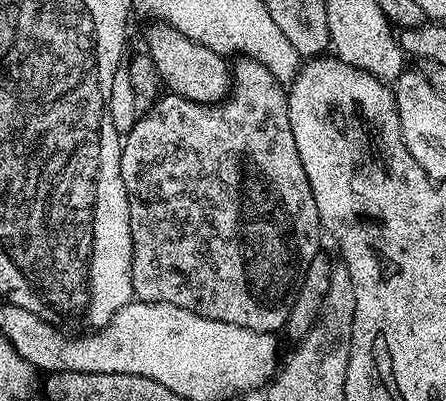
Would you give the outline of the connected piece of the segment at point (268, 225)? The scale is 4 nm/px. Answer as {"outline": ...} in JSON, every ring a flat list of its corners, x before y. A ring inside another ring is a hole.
{"outline":[[243,57,238,62,241,70,256,71,259,75,232,74,231,89,228,91,226,99,223,99,220,103,198,103,197,101,189,101,180,95,164,94,148,106,151,108,144,115,142,112,136,118,135,124,131,126,130,131,126,132,125,138,122,140,121,181,125,185,125,193,129,201,129,221,131,222,131,290,134,298,141,303,168,303,169,305,177,305,181,309,189,309,189,313,197,313,206,319,225,321,229,325,241,325,241,329,279,333,286,328,287,318,293,309,293,301,297,301,297,293,305,281,305,273,309,269,309,261,313,261,313,257,320,254,319,235,321,236,321,224,319,214,317,213,317,201,313,201,313,189,309,189,309,177,305,177,305,165,301,165,301,153,297,153,297,141,293,141,293,125,289,125,289,105,287,104,287,91,284,84,279,83,277,77,268,75,265,65,261,65,255,59]]}

